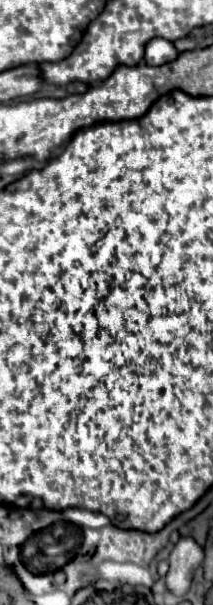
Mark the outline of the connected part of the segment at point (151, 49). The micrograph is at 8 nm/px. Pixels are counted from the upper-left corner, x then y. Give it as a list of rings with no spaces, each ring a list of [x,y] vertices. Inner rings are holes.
[[[153,38],[145,48],[145,64],[149,66],[161,66],[161,64],[173,62],[175,58],[177,58],[175,46],[165,38]]]

